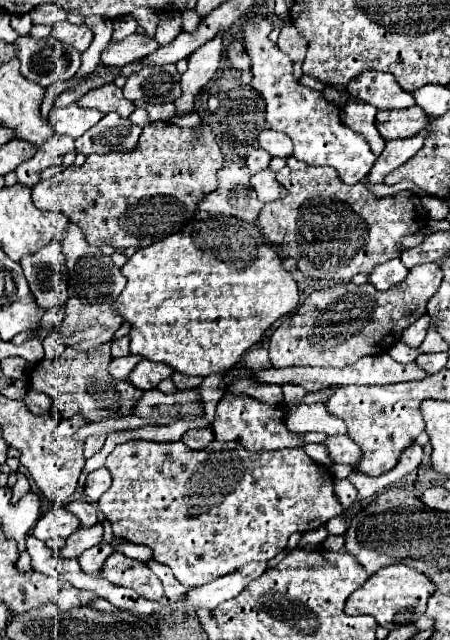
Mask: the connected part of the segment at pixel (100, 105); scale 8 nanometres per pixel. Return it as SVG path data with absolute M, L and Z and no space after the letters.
M114 83L102 85L100 89L94 89L90 93L86 93L80 101L80 107L90 107L90 109L98 109L102 113L110 113L110 111L118 111L122 117L128 117L136 107L134 103L130 103L128 99L124 99L122 89L116 87Z

